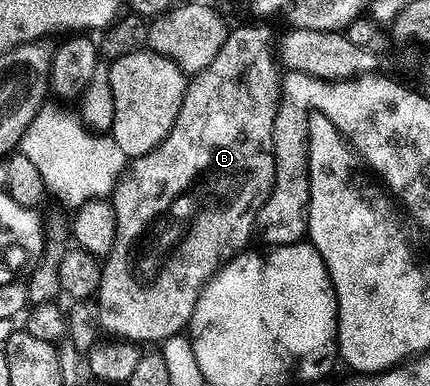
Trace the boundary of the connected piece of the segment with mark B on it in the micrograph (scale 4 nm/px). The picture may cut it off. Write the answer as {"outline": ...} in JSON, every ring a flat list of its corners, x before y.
{"outline":[[233,26,231,30,229,30,228,36,226,37,226,41,222,45,222,49,218,49,218,57,214,57,214,61,210,61,210,65,206,69,202,69,196,75,193,75,191,76,191,78,188,79,188,88,186,89,186,93,184,94,184,100,182,101,182,109,178,109,178,117,174,121,174,125,170,129,170,133,166,133,166,137,163,139,163,141,158,144,154,149,150,149,150,153,146,153,145,155,139,155,137,159,131,160,131,162,129,162,127,166,125,166,124,174,116,180,116,186,112,188,112,193,110,196,110,202,112,204,112,208,114,209,114,213,116,214,116,236,114,237,114,245,110,249,110,253,106,256,103,256,102,266,100,268,100,288,96,290,94,296,96,302,100,305,101,328,103,328,103,330,107,332,109,336,126,339,137,345,145,345,144,343,152,343,148,345,160,345,163,344,165,341,171,340,173,337,179,336,181,334,179,333,179,331,183,332,185,328,187,328,188,323,192,320,192,314,194,313,194,305,198,301,200,291,204,288,204,286,206,286,208,280,211,279,212,276,220,270,222,264,225,261,233,259,235,255,241,254,241,252,243,252,245,248,247,248,244,246,247,245,248,238,253,238,258,213,262,209,262,205,266,205,266,201,269,197,272,196,272,186,276,184,276,154,274,153,274,149,272,148,272,130,274,129,274,121,276,120,276,109,280,102,280,81,282,75,281,72,278,70,277,60,274,58,273,43,274,35,272,39,271,33,268,32,267,29,264,27]]}

